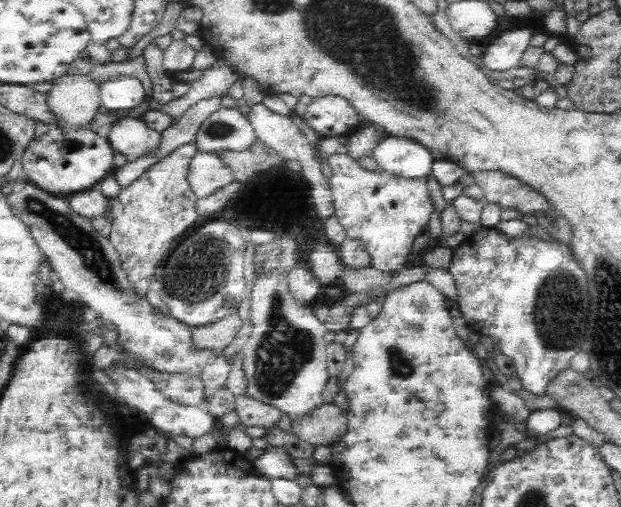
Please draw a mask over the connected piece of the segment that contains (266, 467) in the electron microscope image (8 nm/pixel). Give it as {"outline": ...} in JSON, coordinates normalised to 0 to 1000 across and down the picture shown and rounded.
{"outline":[[[433,880],[419,901],[403,911],[414,939],[448,949],[454,943],[473,945],[481,939],[477,923],[469,915],[469,905],[459,884]]]}

